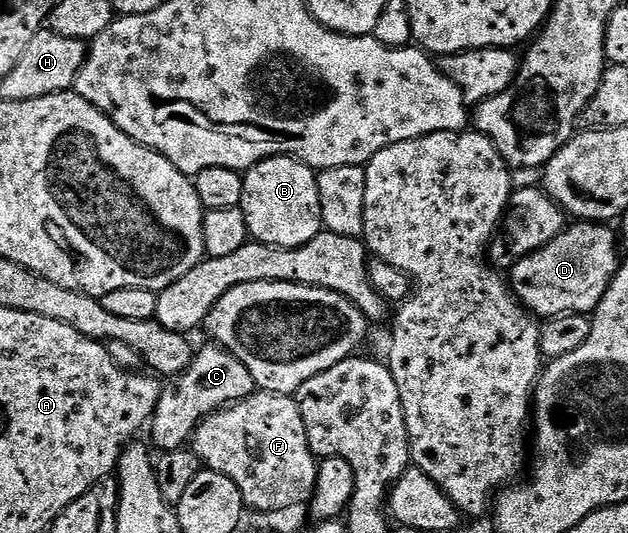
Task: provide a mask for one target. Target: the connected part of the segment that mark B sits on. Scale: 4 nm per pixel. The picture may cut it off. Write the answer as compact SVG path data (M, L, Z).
M288 156L265 158L244 171L243 200L239 209L247 220L247 232L250 239L254 242L262 242L264 246L294 250L311 240L315 240L315 236L323 233L317 175L318 171L308 166L306 162L300 162L297 158Z

